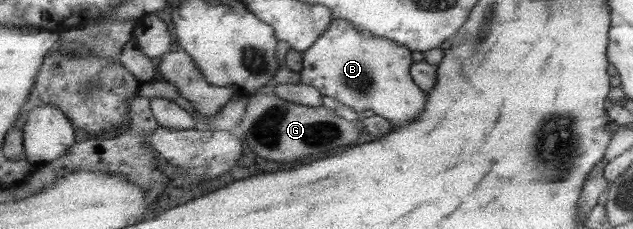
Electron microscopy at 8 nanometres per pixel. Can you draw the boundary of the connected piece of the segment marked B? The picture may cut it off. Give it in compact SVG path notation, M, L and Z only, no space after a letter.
M334 19L325 34L304 52L304 67L300 73L302 82L318 88L323 96L340 100L359 114L372 110L374 114L390 120L394 126L405 126L415 122L425 112L428 103L428 94L412 77L414 64L413 51L409 47L376 34L365 37L349 20Z

